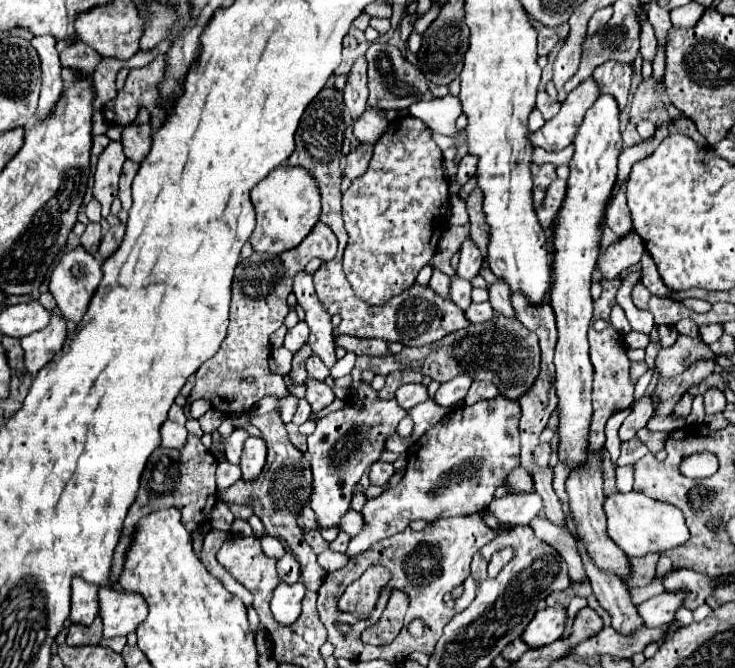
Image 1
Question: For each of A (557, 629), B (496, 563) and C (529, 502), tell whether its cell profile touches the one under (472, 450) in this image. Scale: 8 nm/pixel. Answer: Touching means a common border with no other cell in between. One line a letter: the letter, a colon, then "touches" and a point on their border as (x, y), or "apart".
A: apart
B: apart
C: touches (487, 504)

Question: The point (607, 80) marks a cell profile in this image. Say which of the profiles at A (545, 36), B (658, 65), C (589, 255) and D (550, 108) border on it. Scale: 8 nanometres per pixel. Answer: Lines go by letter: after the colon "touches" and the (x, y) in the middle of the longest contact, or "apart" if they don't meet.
A: apart
B: apart
C: touches (614, 99)
D: apart

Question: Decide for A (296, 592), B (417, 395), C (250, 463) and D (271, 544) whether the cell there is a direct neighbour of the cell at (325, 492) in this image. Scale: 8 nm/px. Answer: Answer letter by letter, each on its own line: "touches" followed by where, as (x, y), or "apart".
A: apart
B: touches (400, 406)
C: apart
D: apart

